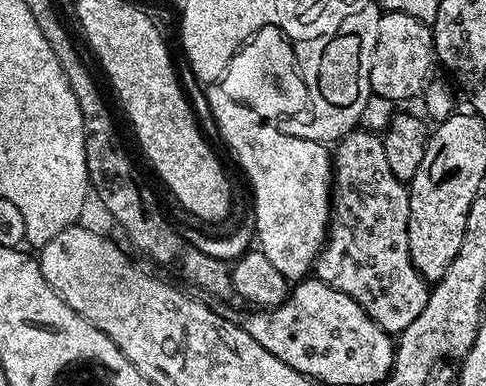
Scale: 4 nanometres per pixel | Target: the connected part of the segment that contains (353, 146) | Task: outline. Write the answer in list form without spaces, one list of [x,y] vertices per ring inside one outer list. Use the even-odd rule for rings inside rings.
[[[354,128],[348,135],[336,143],[331,157],[333,160],[333,192],[331,195],[329,236],[325,240],[325,246],[321,250],[321,255],[317,257],[315,277],[323,284],[327,284],[331,288],[337,288],[339,292],[347,292],[347,296],[351,296],[351,300],[355,300],[355,304],[359,304],[359,308],[363,308],[363,312],[367,312],[367,316],[371,316],[371,320],[375,320],[375,324],[382,326],[389,334],[399,336],[405,331],[407,324],[412,324],[419,317],[419,312],[423,312],[423,308],[427,308],[427,300],[429,299],[431,289],[430,283],[426,282],[422,278],[421,273],[415,268],[415,264],[411,260],[409,245],[407,244],[409,187],[406,183],[400,182],[397,179],[395,172],[391,172],[391,167],[387,165],[387,152],[385,151],[384,141],[374,131],[364,128]]]

